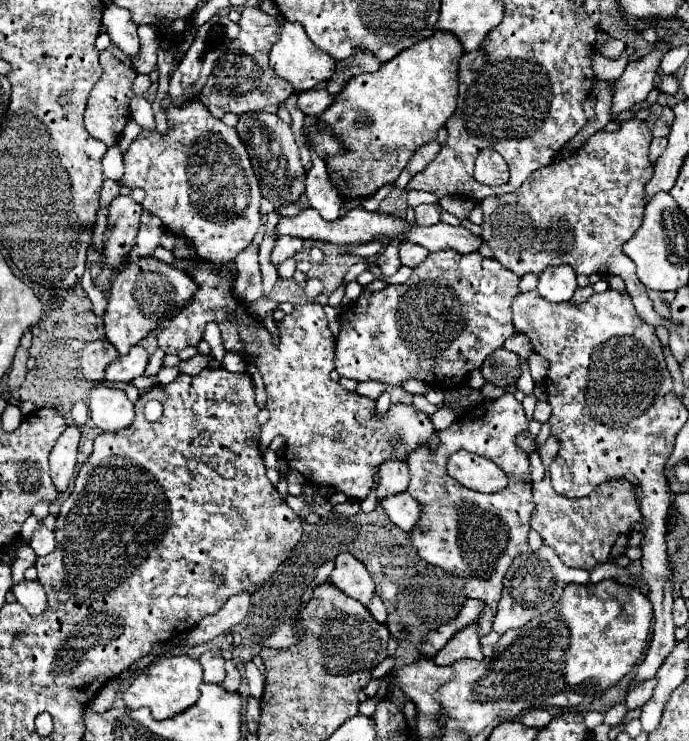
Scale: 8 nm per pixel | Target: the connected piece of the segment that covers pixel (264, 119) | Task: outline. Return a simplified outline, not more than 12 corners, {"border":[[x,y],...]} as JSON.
{"border":[[242,113],[236,131],[276,209],[298,203],[306,171],[290,125]]}

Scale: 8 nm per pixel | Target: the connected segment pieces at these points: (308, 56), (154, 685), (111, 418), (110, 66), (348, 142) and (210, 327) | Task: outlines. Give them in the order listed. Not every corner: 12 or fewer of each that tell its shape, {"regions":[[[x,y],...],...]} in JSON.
{"regions":[[[280,21],[274,73],[296,91],[330,79],[334,63],[300,23]],[[164,655],[122,693],[168,719],[198,701],[202,667]],[[94,387],[90,419],[102,431],[134,421],[134,403],[122,389]],[[108,49],[84,127],[106,145],[130,119],[136,71]],[[436,31],[356,75],[318,119],[344,201],[394,183],[456,109]],[[216,323],[204,329],[204,341],[214,359],[222,361],[226,349]]]}

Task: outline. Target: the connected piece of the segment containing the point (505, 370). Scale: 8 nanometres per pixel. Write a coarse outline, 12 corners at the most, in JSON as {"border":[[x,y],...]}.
{"border":[[496,349],[480,371],[506,387],[520,377],[518,355]]}

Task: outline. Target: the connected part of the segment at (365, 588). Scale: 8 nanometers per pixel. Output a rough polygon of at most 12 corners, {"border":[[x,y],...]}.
{"border":[[352,555],[334,559],[330,583],[368,607],[372,577]]}

